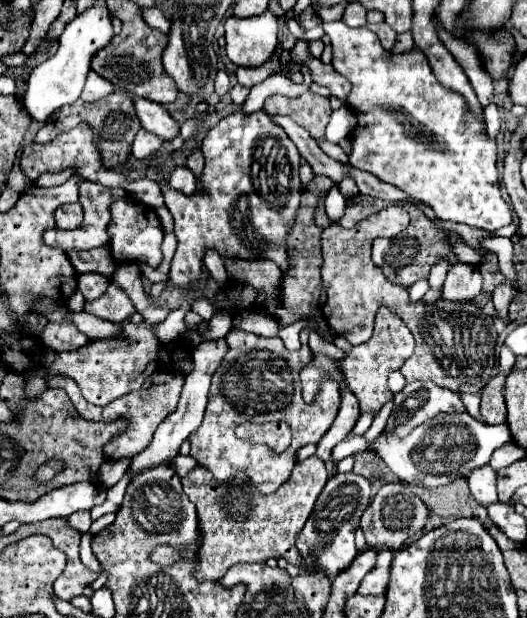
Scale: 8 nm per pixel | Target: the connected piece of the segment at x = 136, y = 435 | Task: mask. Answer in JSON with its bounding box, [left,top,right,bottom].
[24,367,184,461]

